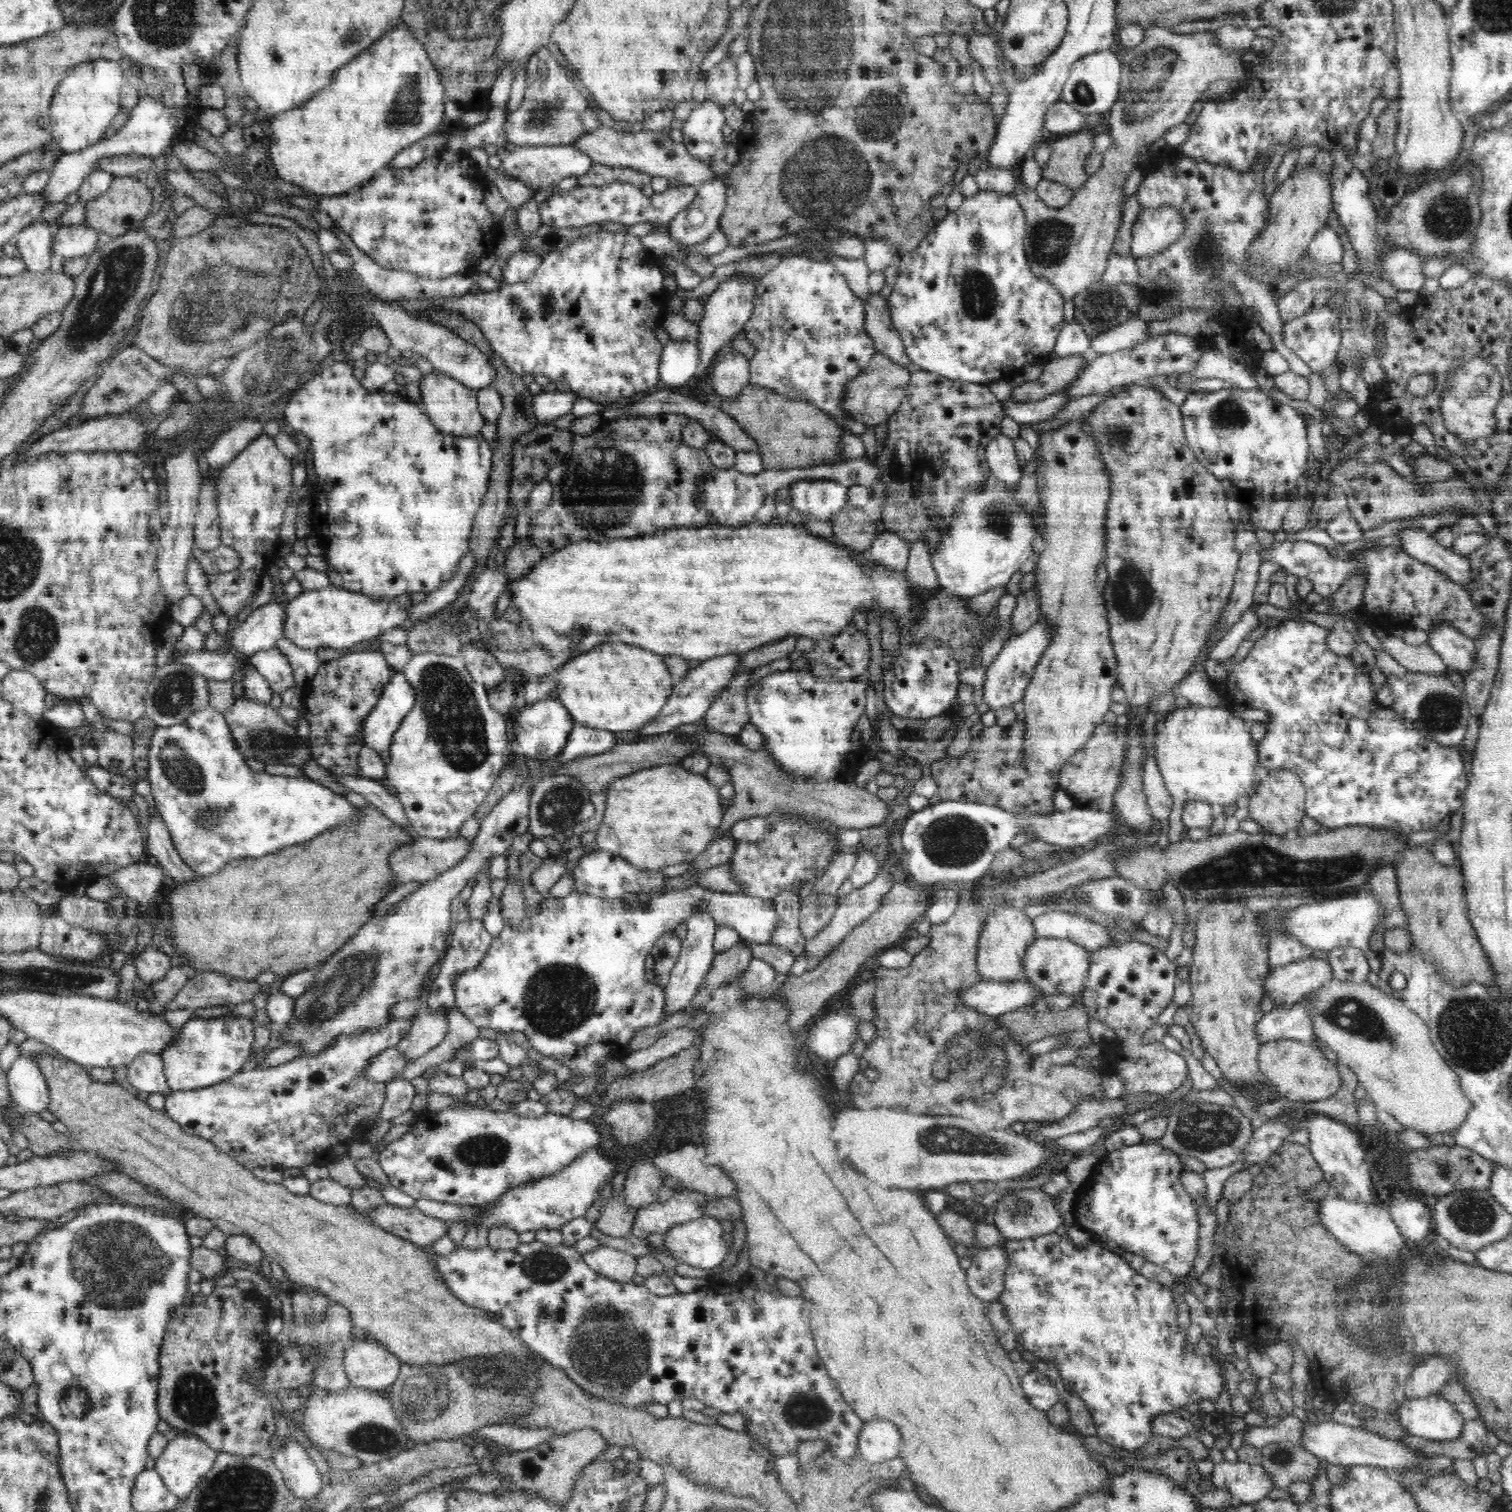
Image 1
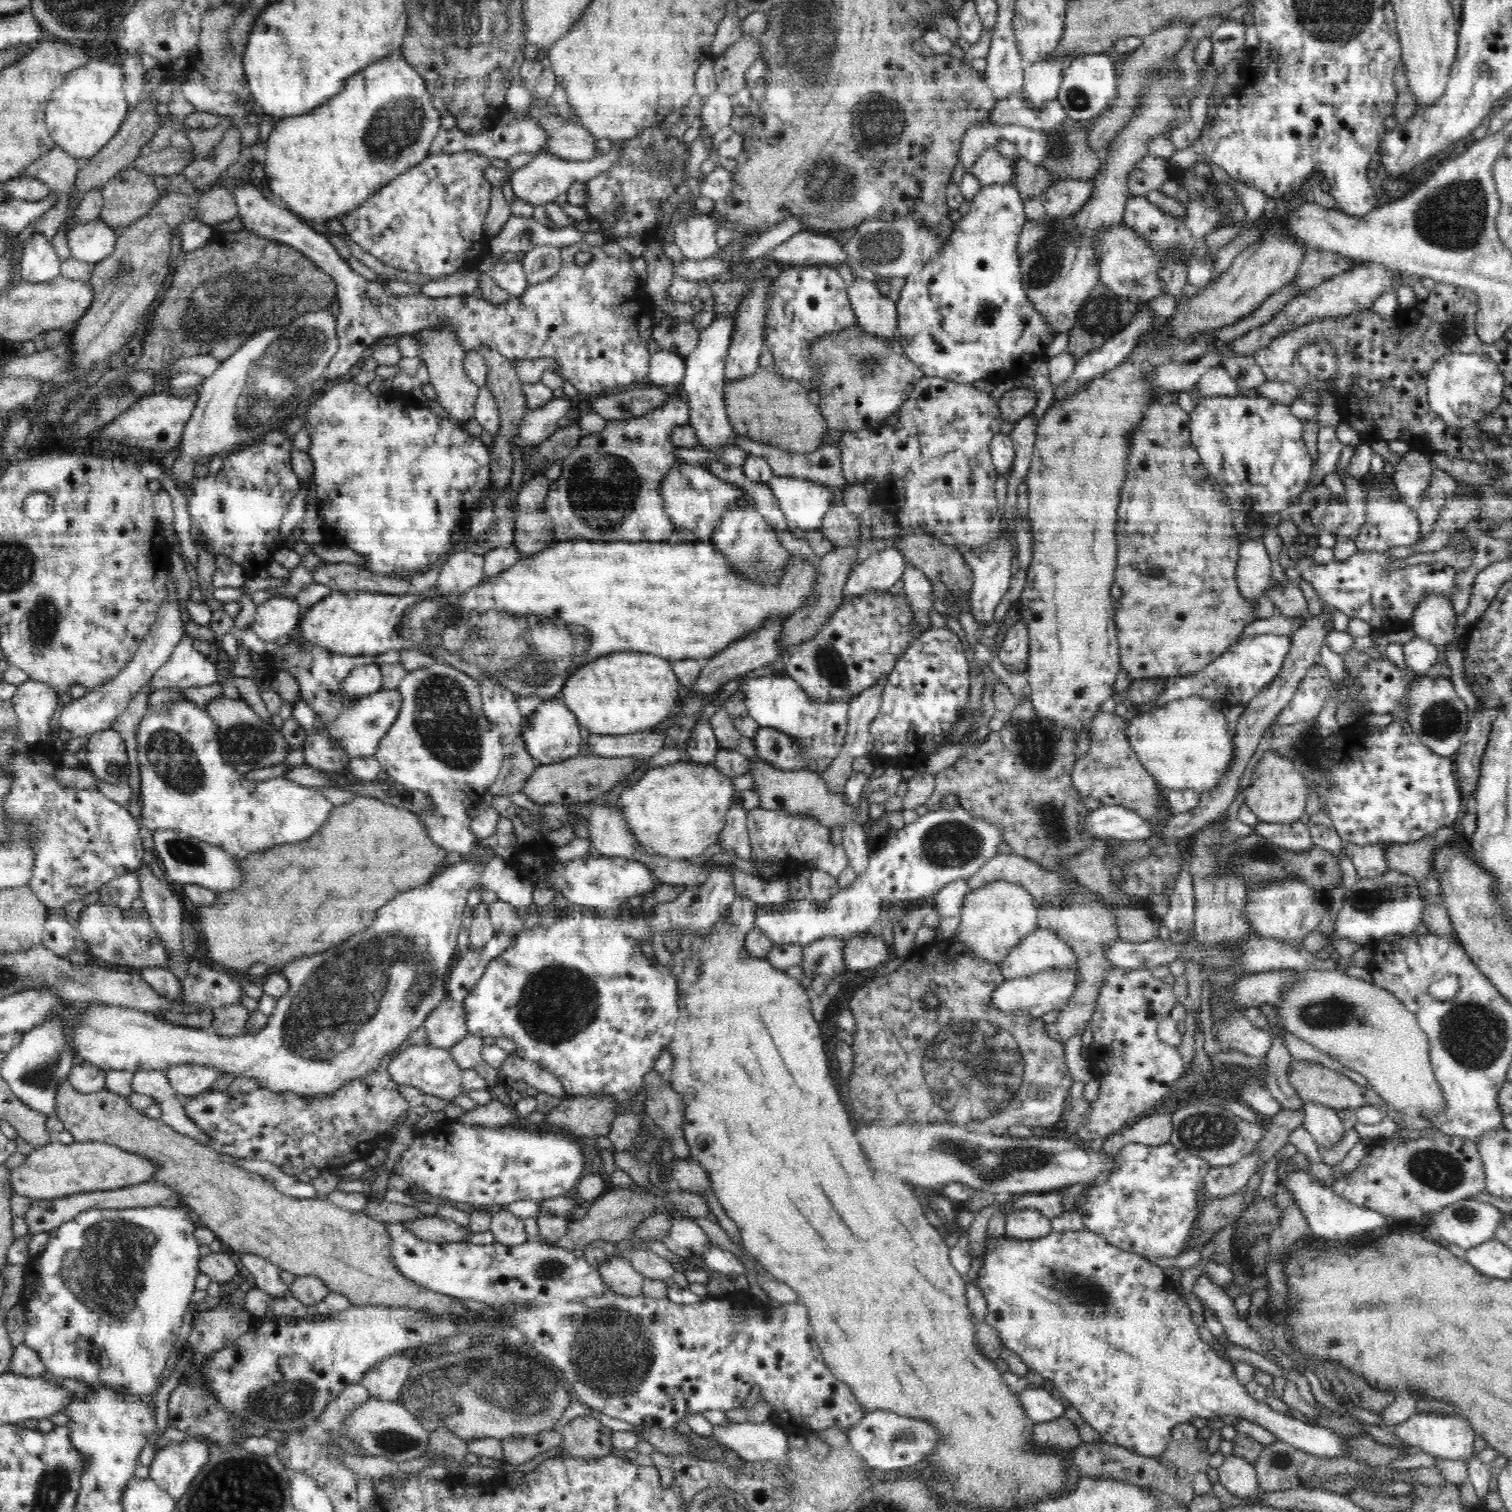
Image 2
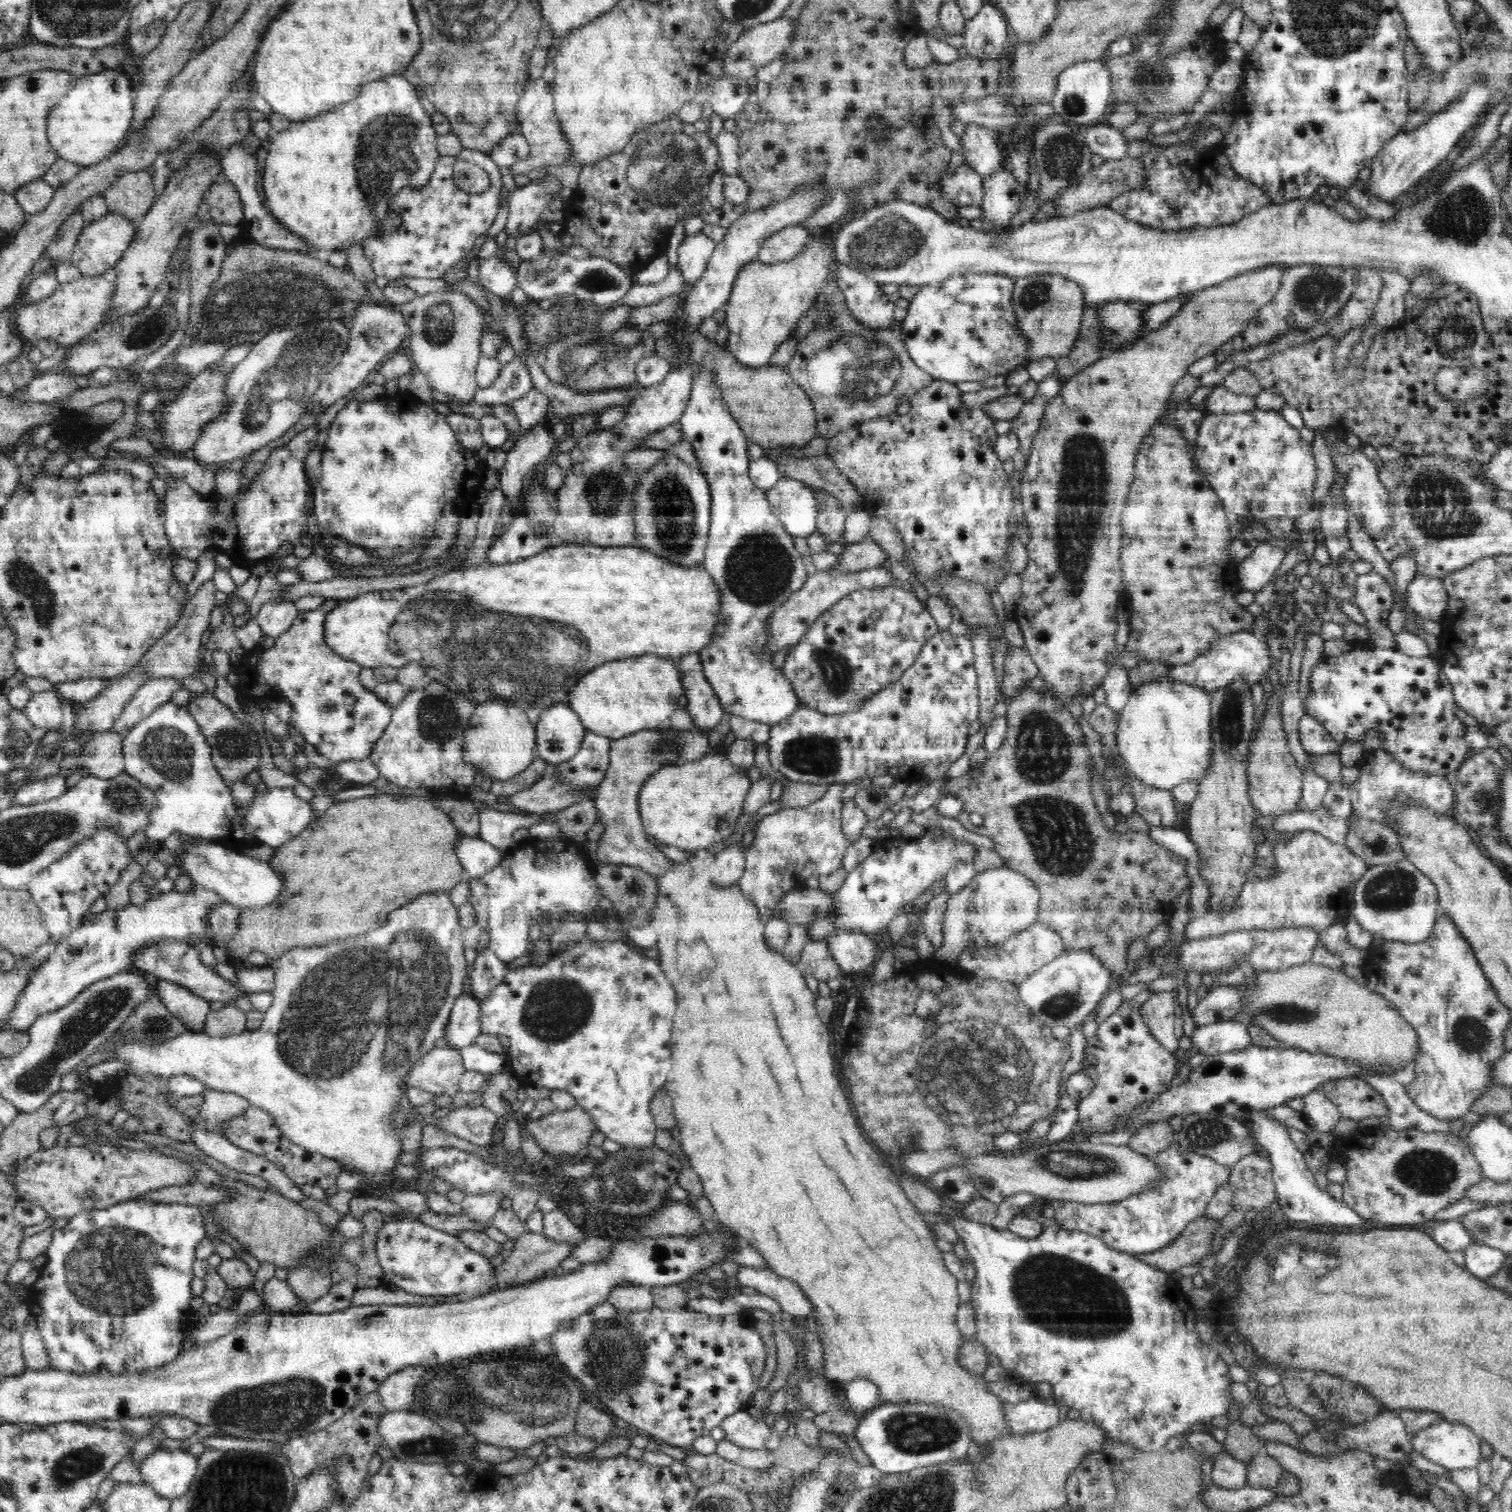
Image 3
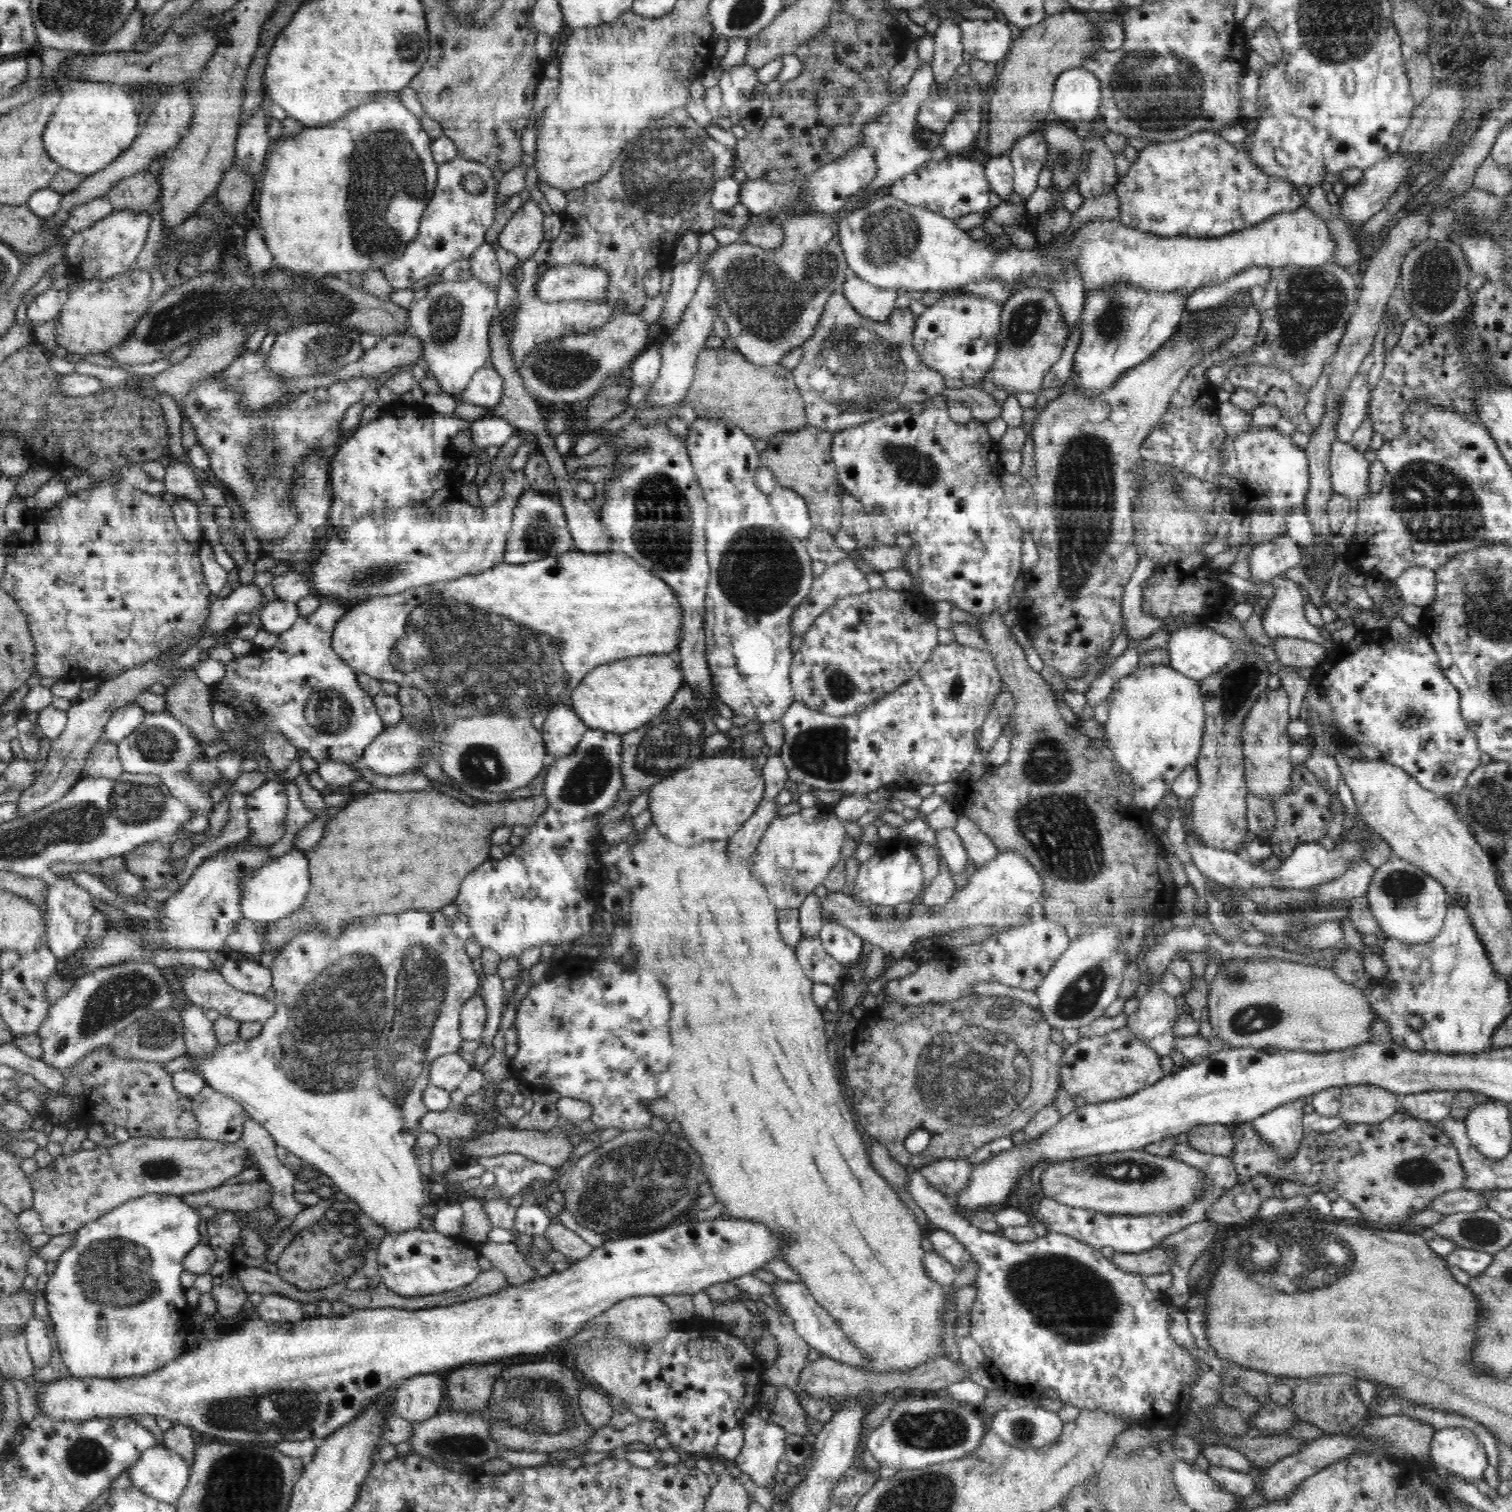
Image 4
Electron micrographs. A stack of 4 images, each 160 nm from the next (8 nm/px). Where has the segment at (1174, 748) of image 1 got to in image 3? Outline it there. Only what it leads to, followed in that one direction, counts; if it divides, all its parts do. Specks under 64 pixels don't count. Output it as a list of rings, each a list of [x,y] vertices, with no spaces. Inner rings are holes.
[[[1169,676],[1146,682],[1130,692],[1130,700],[1119,714],[1116,748],[1130,774],[1144,785],[1172,790],[1182,782],[1198,781],[1206,776],[1212,760],[1212,695],[1202,688],[1172,680]]]

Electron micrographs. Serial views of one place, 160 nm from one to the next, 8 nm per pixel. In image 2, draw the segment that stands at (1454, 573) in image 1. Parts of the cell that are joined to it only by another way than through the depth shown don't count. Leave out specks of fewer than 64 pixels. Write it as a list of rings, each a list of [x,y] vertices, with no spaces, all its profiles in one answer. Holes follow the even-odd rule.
[[[1378,477],[1368,485],[1362,485],[1366,492],[1366,519],[1355,538],[1356,551],[1380,550],[1388,551],[1396,546],[1414,546],[1420,542],[1420,522],[1416,507],[1406,506],[1397,502],[1396,494],[1392,494],[1378,485]]]

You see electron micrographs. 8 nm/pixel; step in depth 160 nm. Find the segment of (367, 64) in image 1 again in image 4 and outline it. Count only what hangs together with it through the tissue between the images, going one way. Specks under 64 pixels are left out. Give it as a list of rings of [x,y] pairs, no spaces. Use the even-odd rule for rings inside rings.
[[[382,92],[376,100],[366,102],[362,106],[349,110],[342,118],[334,122],[329,122],[319,127],[306,126],[293,137],[278,139],[270,158],[265,161],[265,168],[262,170],[263,174],[259,178],[262,184],[260,184],[260,201],[258,202],[259,222],[263,230],[264,241],[268,245],[268,249],[270,249],[270,253],[272,253],[272,257],[274,257],[274,266],[286,269],[296,275],[302,275],[302,277],[320,278],[330,275],[332,277],[346,278],[352,270],[356,270],[359,274],[371,268],[380,271],[387,262],[396,258],[396,255],[402,255],[401,252],[404,247],[418,236],[422,210],[420,212],[412,212],[412,214],[402,216],[402,218],[396,218],[394,214],[398,212],[398,196],[404,194],[404,196],[408,196],[412,200],[418,200],[418,202],[430,202],[435,191],[438,174],[438,164],[436,164],[436,159],[432,155],[432,141],[431,136],[422,127],[420,119],[412,114],[408,107],[404,106],[398,94],[394,92]]]

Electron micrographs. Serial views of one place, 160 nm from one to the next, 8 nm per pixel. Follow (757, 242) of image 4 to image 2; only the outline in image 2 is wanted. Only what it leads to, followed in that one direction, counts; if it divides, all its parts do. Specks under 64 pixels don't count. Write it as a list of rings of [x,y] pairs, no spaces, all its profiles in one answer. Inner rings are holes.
[[[800,231],[776,248],[770,250],[766,260],[771,265],[829,265],[849,263],[848,253],[840,242],[828,236],[818,236],[811,232]]]

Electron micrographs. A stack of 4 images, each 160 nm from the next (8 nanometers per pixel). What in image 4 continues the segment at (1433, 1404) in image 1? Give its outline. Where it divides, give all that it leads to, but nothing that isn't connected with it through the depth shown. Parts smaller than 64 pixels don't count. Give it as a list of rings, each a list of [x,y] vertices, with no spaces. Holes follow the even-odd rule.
[[[1444,1428],[1435,1432],[1430,1442],[1429,1455],[1431,1465],[1440,1465],[1469,1483],[1476,1484],[1479,1480],[1484,1480],[1484,1472],[1489,1466],[1485,1446],[1464,1428]]]

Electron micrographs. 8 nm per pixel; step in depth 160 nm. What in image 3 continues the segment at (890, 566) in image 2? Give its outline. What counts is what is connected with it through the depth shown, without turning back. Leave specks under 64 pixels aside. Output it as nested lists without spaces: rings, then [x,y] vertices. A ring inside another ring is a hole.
[[[884,565],[856,573],[838,573],[834,570],[811,572],[802,588],[791,594],[791,597],[782,603],[779,609],[776,609],[768,617],[767,650],[771,654],[776,654],[778,650],[783,648],[791,648],[806,634],[812,623],[843,596],[858,589],[892,586],[892,577],[891,570],[886,570]]]

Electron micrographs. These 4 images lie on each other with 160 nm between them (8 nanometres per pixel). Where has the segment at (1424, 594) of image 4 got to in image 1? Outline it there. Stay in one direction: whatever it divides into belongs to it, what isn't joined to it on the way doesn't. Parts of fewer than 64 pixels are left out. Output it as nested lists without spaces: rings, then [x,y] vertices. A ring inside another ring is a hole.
[[[1434,622],[1428,637],[1428,644],[1441,656],[1449,670],[1459,672],[1464,677],[1474,668],[1474,639],[1468,638],[1447,622]]]

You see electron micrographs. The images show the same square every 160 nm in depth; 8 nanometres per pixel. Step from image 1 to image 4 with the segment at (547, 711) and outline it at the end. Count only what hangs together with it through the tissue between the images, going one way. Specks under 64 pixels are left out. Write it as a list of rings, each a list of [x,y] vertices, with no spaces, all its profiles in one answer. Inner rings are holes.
[[[556,706],[540,730],[549,760],[572,754],[588,729],[572,706]]]

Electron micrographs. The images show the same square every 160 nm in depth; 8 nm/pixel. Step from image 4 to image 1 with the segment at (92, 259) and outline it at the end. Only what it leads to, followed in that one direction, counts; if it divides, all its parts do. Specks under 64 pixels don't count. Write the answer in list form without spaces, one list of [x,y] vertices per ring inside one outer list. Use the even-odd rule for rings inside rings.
[[[82,225],[60,226],[58,234],[52,240],[53,254],[64,258],[76,258],[92,254],[94,248],[98,250],[104,234],[96,233],[93,228]]]

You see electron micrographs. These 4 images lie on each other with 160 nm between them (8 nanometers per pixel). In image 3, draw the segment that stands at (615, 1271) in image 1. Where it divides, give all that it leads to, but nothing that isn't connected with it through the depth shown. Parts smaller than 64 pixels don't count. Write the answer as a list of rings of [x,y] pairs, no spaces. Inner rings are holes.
[[[636,1283],[616,1285],[607,1296],[607,1301],[627,1314],[635,1314],[636,1311],[646,1310],[654,1305],[650,1289]]]

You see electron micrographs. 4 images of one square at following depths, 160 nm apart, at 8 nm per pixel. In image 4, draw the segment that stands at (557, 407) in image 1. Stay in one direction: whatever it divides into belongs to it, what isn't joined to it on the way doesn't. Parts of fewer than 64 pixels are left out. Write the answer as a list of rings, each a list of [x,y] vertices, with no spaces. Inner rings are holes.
[[[514,470],[506,477],[502,496],[494,506],[478,509],[458,496],[451,496],[446,500],[446,506],[442,501],[438,508],[431,511],[428,502],[396,511],[371,513],[352,526],[340,526],[335,529],[334,536],[325,540],[323,555],[306,568],[305,576],[313,585],[312,594],[318,598],[322,595],[336,597],[348,608],[369,598],[401,593],[420,586],[430,586],[434,582],[448,582],[466,574],[482,574],[484,570],[492,570],[492,567],[503,562],[513,513],[518,500],[523,496],[522,492],[527,488],[524,470]]]

